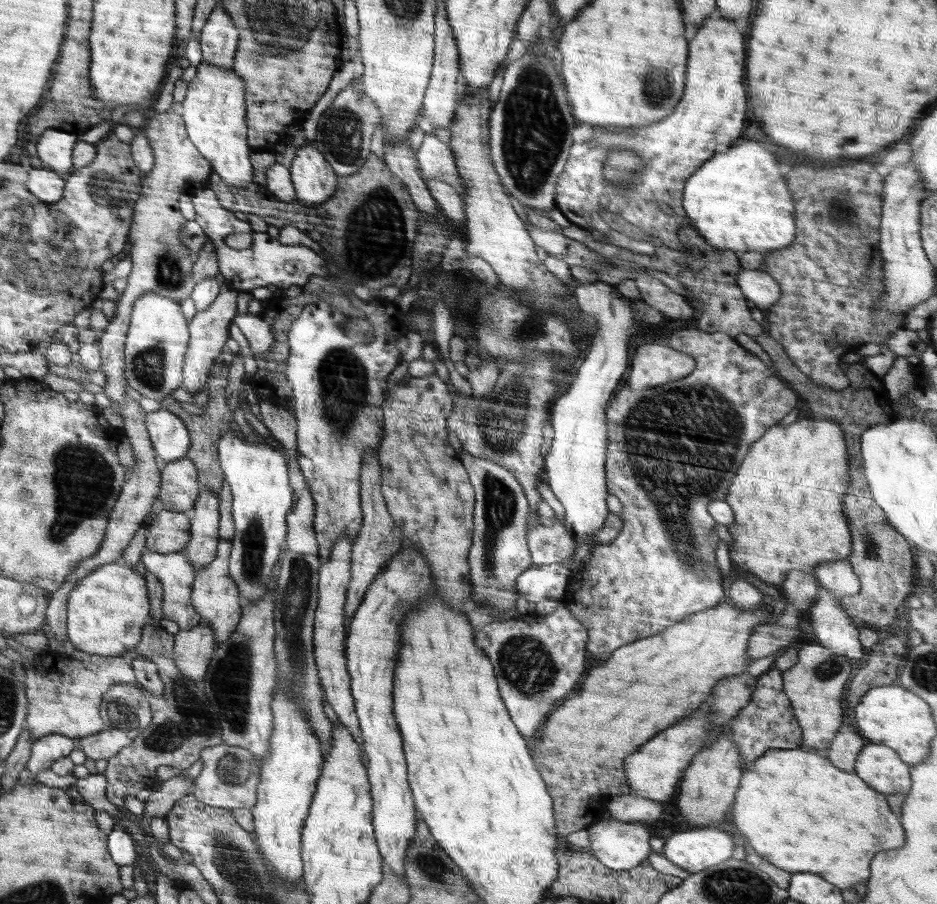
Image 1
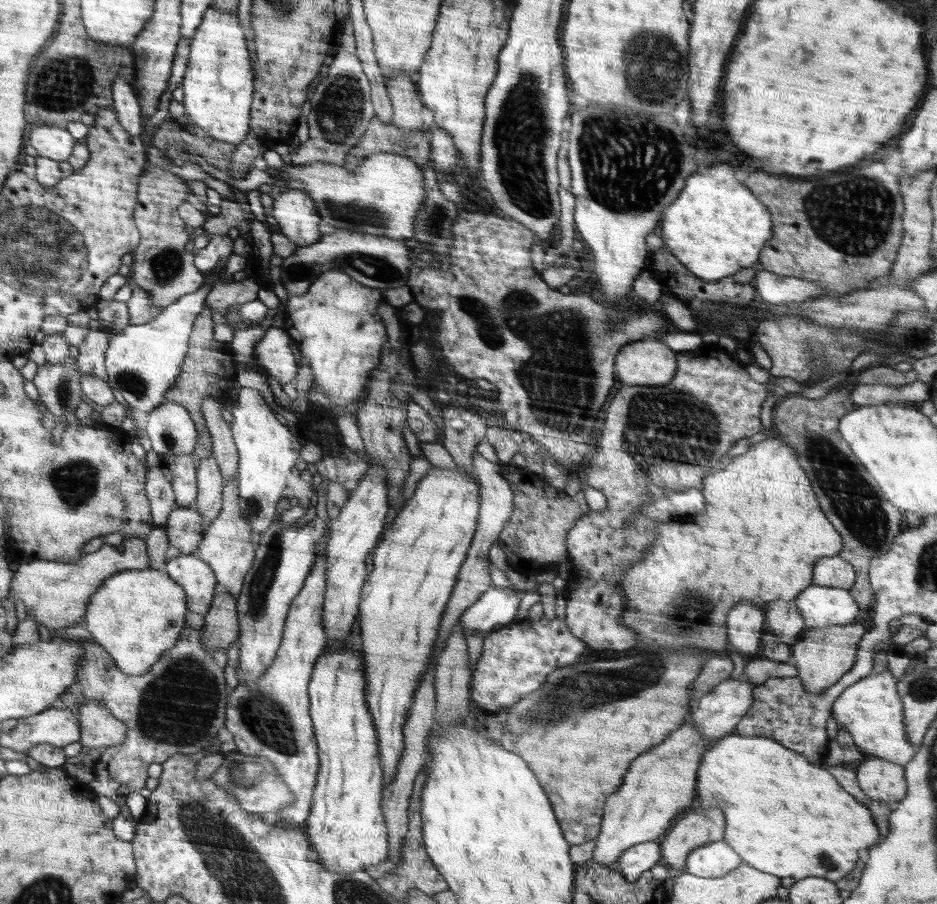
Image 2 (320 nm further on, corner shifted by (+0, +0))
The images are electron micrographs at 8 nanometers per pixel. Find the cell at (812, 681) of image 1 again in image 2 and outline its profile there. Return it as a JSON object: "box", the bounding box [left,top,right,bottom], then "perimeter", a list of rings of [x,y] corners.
{"box":[791,623,866,693],"perimeter":[[[850,623],[831,627],[808,628],[792,647],[791,664],[796,667],[798,677],[809,693],[823,693],[834,686],[854,666],[860,639],[866,630],[861,623]]]}

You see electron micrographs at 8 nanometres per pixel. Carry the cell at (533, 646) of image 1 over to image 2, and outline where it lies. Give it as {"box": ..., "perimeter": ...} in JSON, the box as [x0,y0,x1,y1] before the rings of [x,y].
{"box":[471,618,587,713],"perimeter":[[[562,618],[513,621],[490,633],[483,640],[483,651],[472,673],[471,698],[492,713],[517,703],[524,695],[538,690],[551,672],[578,662],[587,645],[574,636]]]}

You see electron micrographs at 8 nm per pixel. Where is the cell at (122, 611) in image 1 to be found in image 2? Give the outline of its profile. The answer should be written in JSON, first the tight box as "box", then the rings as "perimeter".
{"box":[84,569,189,676],"perimeter":[[[164,569],[126,570],[107,578],[87,604],[84,626],[92,633],[96,644],[105,649],[123,673],[138,676],[148,672],[170,648],[179,642],[185,628],[185,613],[189,611],[185,589]]]}

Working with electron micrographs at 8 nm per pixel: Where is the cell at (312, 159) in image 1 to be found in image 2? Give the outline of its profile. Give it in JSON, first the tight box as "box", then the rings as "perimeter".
{"box":[272,190,322,247],"perimeter":[[[286,190],[275,194],[272,215],[278,222],[280,232],[297,244],[305,247],[322,237],[318,226],[321,218],[314,203],[303,190]]]}

